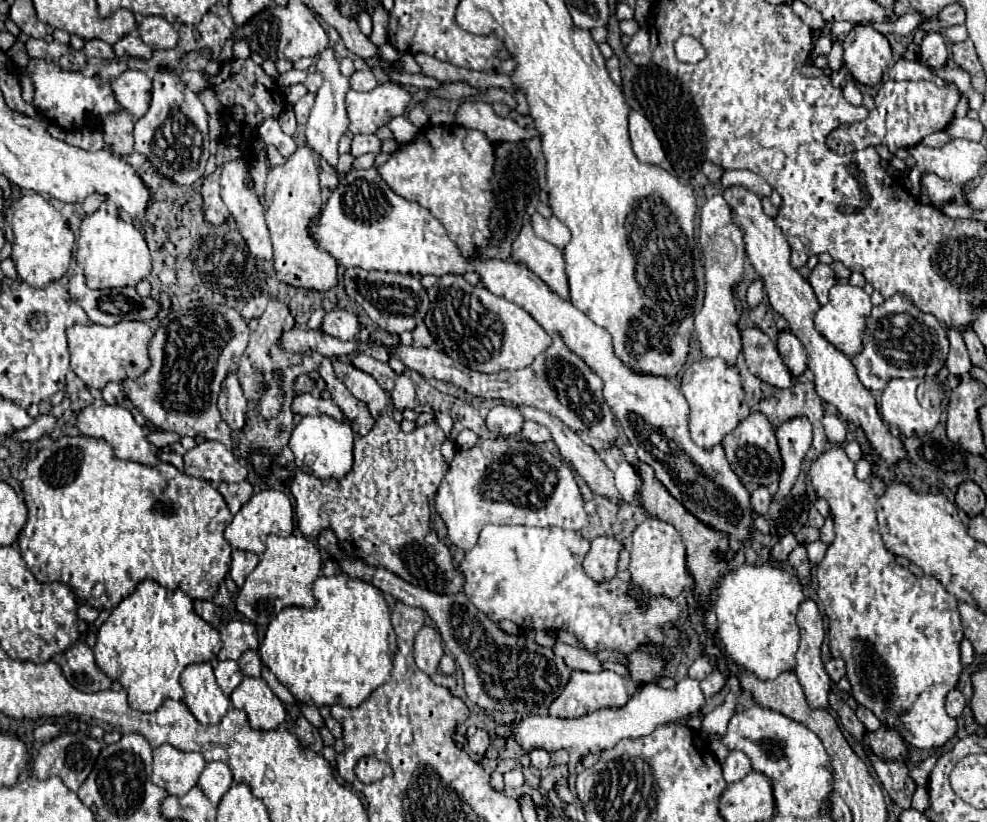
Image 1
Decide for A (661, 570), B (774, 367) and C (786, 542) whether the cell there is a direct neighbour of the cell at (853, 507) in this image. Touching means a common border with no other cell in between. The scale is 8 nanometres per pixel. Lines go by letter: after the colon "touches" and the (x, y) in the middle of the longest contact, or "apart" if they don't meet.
A: apart
B: apart
C: apart

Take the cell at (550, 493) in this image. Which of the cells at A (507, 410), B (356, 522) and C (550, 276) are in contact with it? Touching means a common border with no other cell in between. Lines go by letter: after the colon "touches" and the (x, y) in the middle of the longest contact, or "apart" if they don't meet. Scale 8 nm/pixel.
A: touches (507, 436)
B: touches (441, 481)
C: apart

